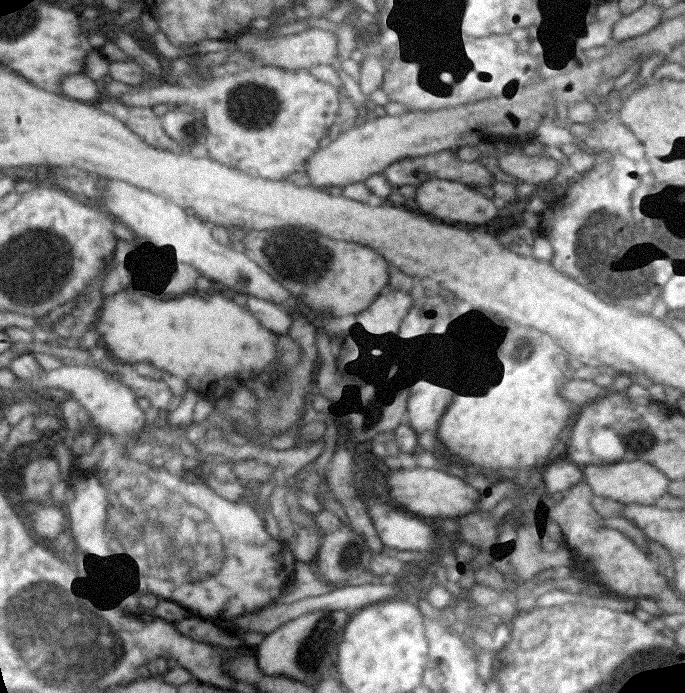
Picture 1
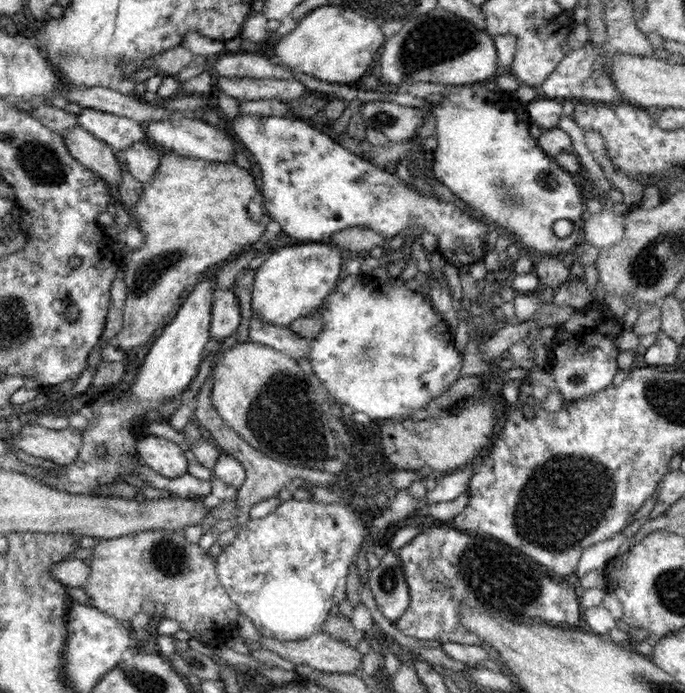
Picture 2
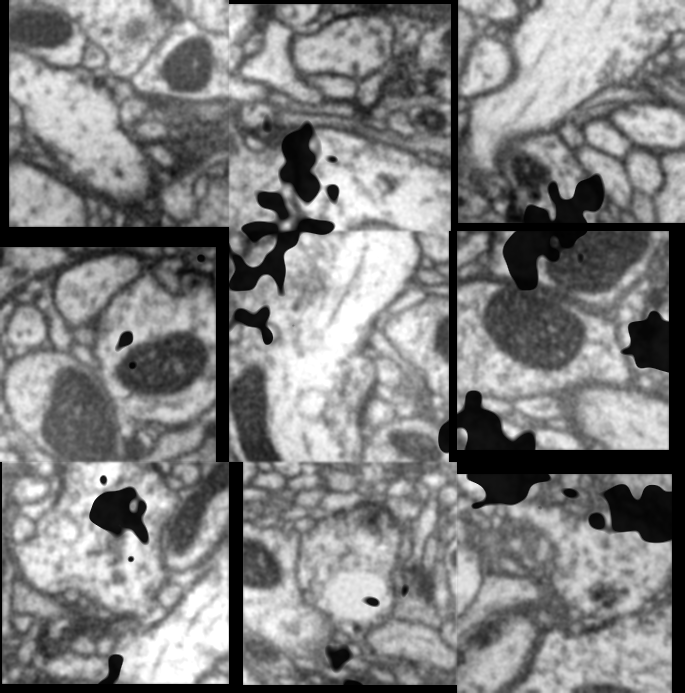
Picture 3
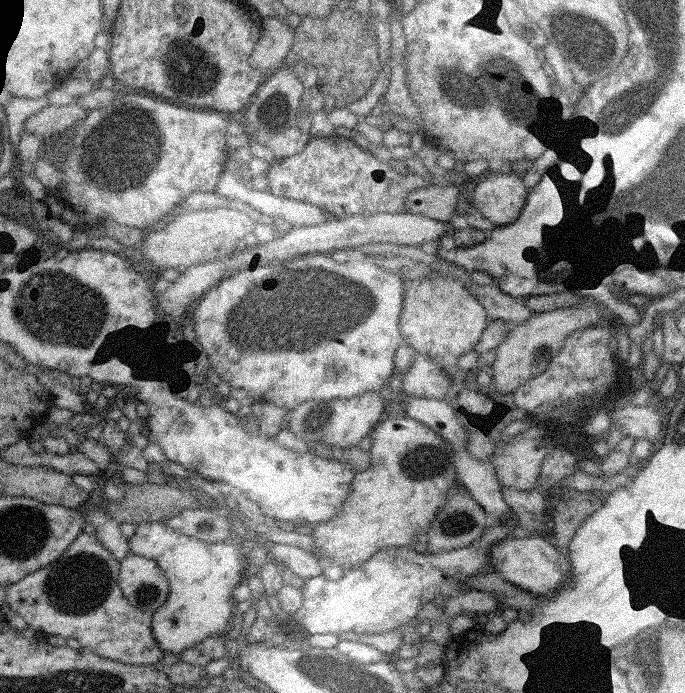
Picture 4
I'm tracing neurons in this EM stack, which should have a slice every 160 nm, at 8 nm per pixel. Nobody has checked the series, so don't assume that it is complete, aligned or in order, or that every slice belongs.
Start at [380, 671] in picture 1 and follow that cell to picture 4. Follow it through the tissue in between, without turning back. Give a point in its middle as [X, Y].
[379, 595]

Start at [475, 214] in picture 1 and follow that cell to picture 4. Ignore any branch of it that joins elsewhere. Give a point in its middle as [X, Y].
[499, 198]

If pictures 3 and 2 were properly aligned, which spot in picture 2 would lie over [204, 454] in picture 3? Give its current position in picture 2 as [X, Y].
[400, 443]

